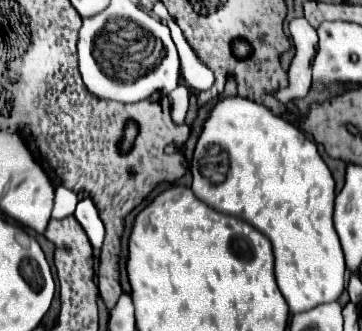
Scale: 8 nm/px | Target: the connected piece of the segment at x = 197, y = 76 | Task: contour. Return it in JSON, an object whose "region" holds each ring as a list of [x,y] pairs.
{"region":[[[170,20],[168,26],[170,26],[170,32],[172,32],[172,40],[174,40],[174,44],[176,44],[176,48],[178,48],[178,54],[180,54],[182,78],[184,78],[184,82],[186,82],[190,88],[198,90],[198,92],[210,90],[212,84],[214,84],[214,74],[212,74],[212,72],[198,60],[198,56],[190,50],[190,46],[188,46],[182,30],[176,26],[176,22]]]}

